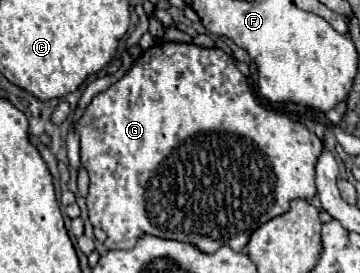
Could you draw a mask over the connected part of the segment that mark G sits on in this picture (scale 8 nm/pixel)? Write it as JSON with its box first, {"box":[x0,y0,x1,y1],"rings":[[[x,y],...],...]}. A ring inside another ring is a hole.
{"box":[78,43,322,253],"rings":[[[158,43],[144,51],[132,65],[132,69],[112,83],[106,91],[98,93],[90,105],[86,107],[84,115],[78,121],[80,129],[80,157],[82,165],[86,167],[90,175],[90,193],[86,197],[88,203],[88,215],[90,223],[94,227],[102,227],[108,235],[106,239],[106,249],[132,249],[138,241],[140,235],[156,235],[156,237],[168,237],[176,241],[186,241],[196,245],[204,253],[214,253],[216,249],[228,245],[234,251],[242,251],[252,235],[262,223],[282,215],[288,211],[292,199],[312,199],[316,195],[316,185],[314,185],[314,163],[322,151],[322,143],[318,139],[318,145],[314,147],[314,135],[298,121],[288,119],[282,113],[276,113],[272,109],[266,109],[264,105],[258,103],[254,97],[246,77],[240,73],[236,67],[236,61],[220,47],[198,47],[194,43]]]}

